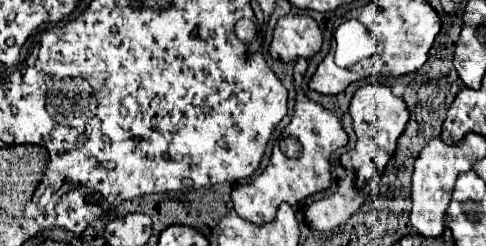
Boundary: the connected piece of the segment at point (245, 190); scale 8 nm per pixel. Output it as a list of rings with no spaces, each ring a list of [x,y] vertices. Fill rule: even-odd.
[[[297,59],[295,63],[295,85],[297,85],[297,103],[295,103],[295,113],[293,119],[289,123],[289,127],[285,129],[285,133],[295,135],[299,141],[293,137],[286,137],[280,141],[281,151],[273,149],[273,155],[265,167],[265,171],[251,183],[245,183],[241,187],[237,187],[231,193],[231,201],[233,201],[233,209],[239,213],[241,219],[253,223],[253,225],[263,225],[275,219],[275,213],[279,209],[279,205],[285,201],[289,205],[297,205],[299,201],[303,201],[309,195],[315,195],[319,191],[325,191],[331,187],[331,167],[329,167],[329,159],[331,153],[339,147],[347,145],[347,133],[343,131],[339,119],[323,109],[319,103],[313,103],[305,97],[305,93],[301,91],[299,83],[307,71],[307,61],[305,59]]]

